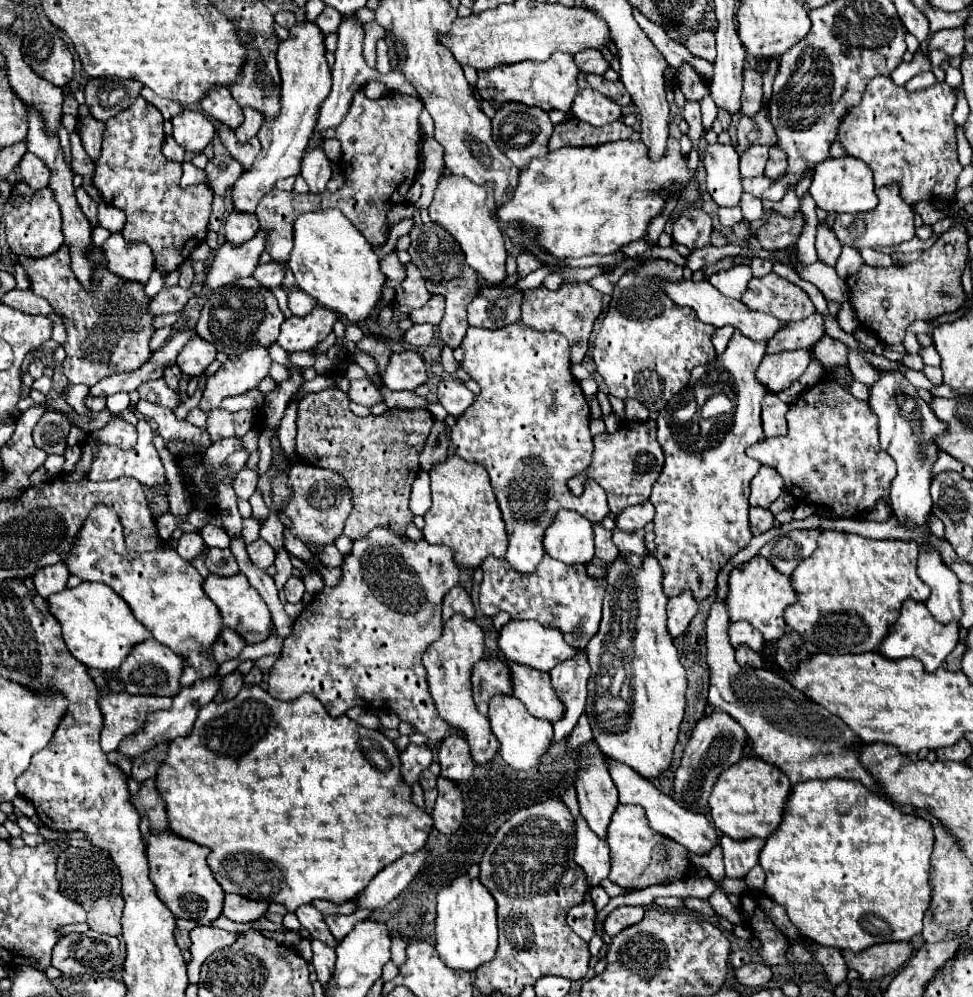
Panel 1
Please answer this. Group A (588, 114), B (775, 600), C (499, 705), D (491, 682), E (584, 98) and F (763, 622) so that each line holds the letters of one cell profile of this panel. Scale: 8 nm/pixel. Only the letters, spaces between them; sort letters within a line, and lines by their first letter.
A E
B F
C
D

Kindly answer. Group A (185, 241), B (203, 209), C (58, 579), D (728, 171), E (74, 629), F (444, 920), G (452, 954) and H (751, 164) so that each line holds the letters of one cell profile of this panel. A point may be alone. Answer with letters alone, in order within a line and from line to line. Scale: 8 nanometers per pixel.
A B
C
D
E
F G
H

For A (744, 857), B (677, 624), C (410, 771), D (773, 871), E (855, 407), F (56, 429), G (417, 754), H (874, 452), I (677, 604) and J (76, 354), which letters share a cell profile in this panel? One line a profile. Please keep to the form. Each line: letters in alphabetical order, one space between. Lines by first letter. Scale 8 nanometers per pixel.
A
B I
C G
D
E H
F
J

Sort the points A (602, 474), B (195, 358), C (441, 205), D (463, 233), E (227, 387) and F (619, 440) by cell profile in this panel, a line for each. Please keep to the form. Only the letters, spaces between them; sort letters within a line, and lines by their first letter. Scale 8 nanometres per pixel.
A F
B
C D
E

